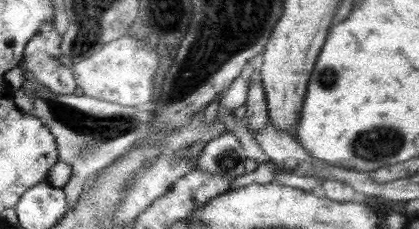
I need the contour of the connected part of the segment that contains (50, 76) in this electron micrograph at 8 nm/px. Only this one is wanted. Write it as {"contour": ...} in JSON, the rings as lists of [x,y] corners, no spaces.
{"contour":[[[54,20],[48,21],[32,35],[23,52],[23,66],[29,70],[31,78],[59,96],[74,94],[77,88],[71,67],[58,61],[61,42],[62,36],[54,28]]]}

